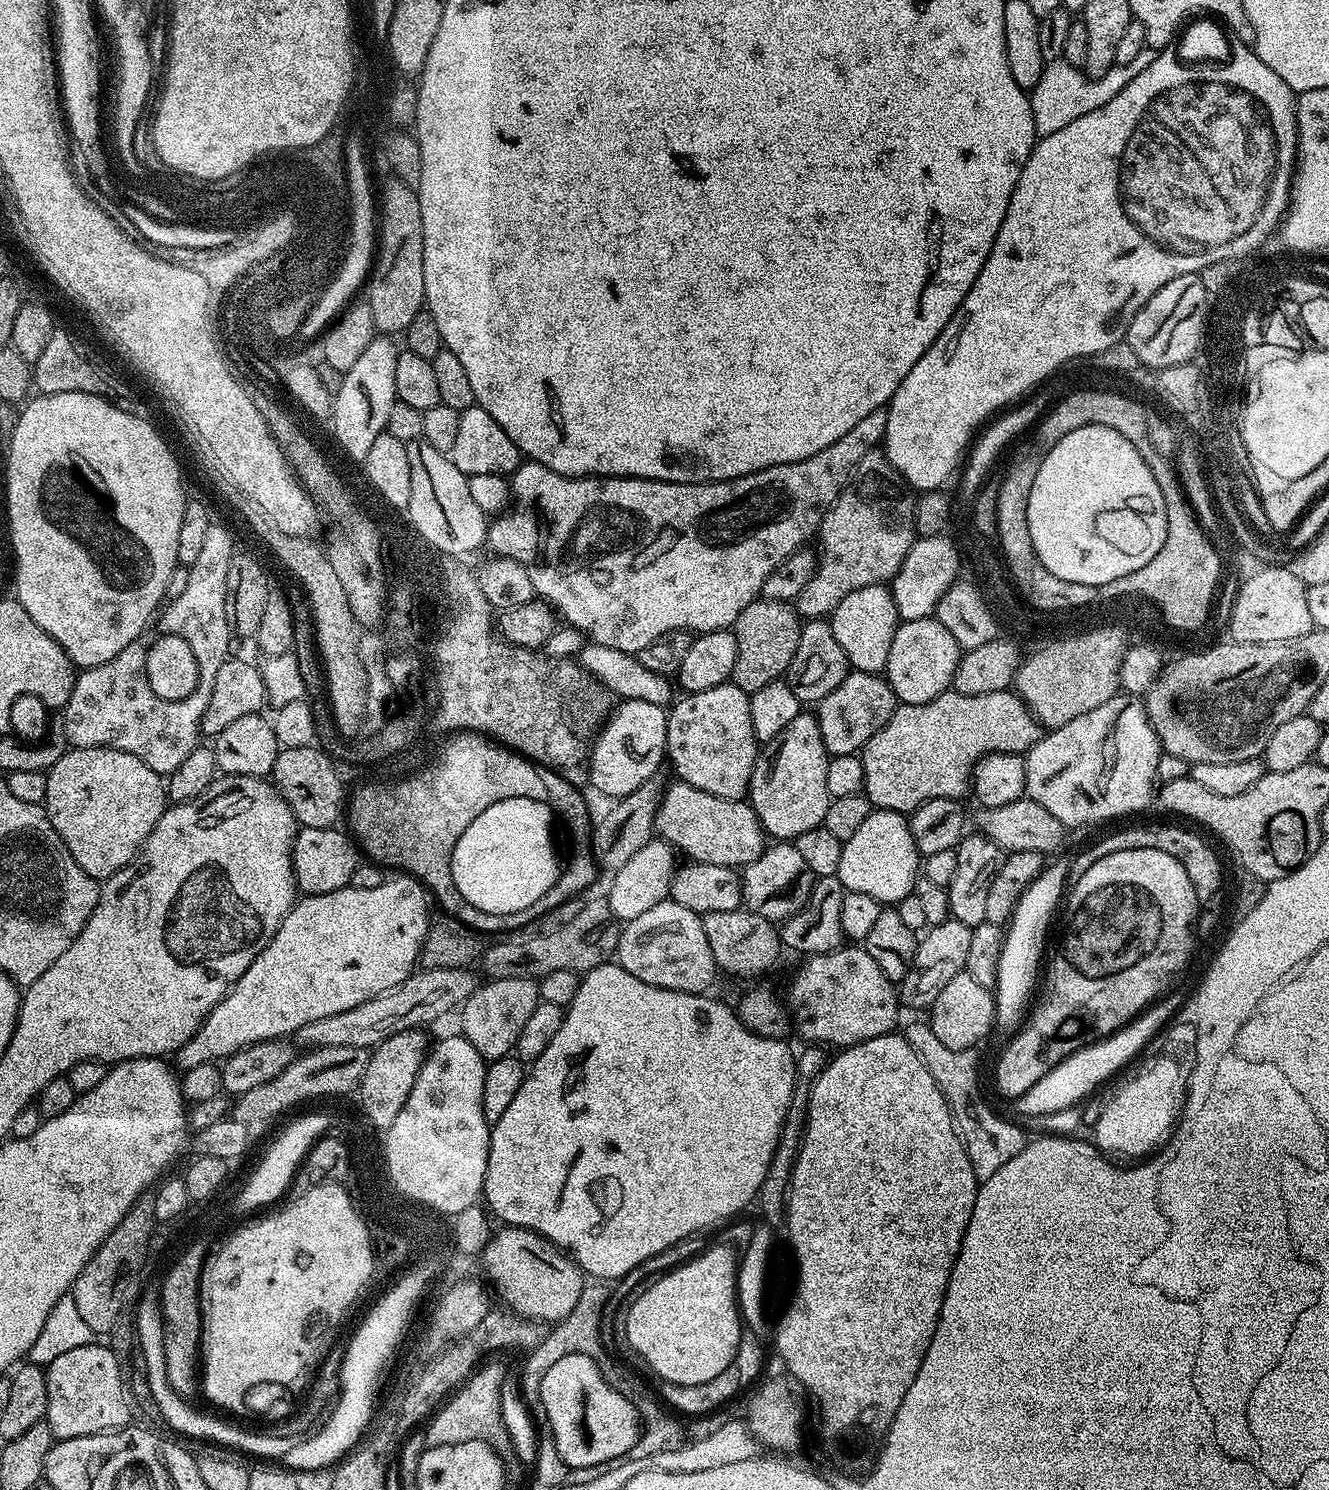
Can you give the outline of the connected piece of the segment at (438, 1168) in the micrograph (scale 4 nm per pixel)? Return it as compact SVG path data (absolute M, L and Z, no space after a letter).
M455 1035L448 1036L445 1040L438 1041L437 1044L435 1041L431 1045L428 1055L424 1057L424 1065L420 1067L420 1073L414 1082L414 1090L410 1090L410 1098L406 1098L406 1106L402 1106L402 1110L398 1110L398 1118L394 1118L394 1122L383 1133L382 1145L388 1150L387 1155L391 1161L392 1175L405 1192L411 1193L412 1196L418 1196L421 1200L428 1200L428 1203L432 1203L437 1208L466 1210L467 1207L475 1205L481 1199L484 1190L484 1175L488 1165L490 1125L482 1114L482 1082L486 1082L486 1061L478 1054L478 1050L474 1050L474 1046L470 1046L470 1042L464 1035Z

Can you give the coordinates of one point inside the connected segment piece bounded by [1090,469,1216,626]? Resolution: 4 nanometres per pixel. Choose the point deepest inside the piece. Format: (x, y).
(1181, 575)

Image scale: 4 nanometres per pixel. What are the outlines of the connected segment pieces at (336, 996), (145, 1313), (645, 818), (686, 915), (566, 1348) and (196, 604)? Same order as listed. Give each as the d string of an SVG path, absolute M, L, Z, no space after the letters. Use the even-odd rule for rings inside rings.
M407 874L393 876L396 876L393 880L392 877L385 878L382 886L371 890L358 890L349 886L342 890L334 890L330 894L304 896L297 899L296 903L292 905L292 909L286 914L286 918L278 926L274 938L270 938L270 942L262 950L262 954L258 954L258 958L254 958L254 962L246 970L246 974L242 974L242 978L238 978L236 985L229 990L224 999L218 1002L218 1006L214 1006L214 1010L206 1017L200 1029L181 1046L179 1052L175 1053L174 1060L180 1063L179 1067L185 1069L203 1064L216 1064L227 1060L235 1052L242 1051L250 1044L259 1044L261 1040L279 1040L291 1037L302 1026L306 1026L310 1022L318 1022L318 1018L330 1018L330 1014L342 1014L342 1010L354 1010L354 1006L362 1006L362 1002L383 992L389 992L392 988L397 988L405 978L412 975L420 958L420 947L428 933L430 896L419 880Z
M148 1286L138 1297L136 1312L136 1328L134 1335L142 1346L142 1358L146 1358L146 1374L150 1382L150 1394L161 1411L165 1425L184 1436L197 1436L200 1440L210 1440L218 1446L222 1440L228 1440L228 1422L223 1419L215 1420L212 1416L203 1416L196 1408L191 1408L185 1397L179 1396L170 1386L166 1374L166 1354L164 1353L164 1315L160 1313L159 1295L155 1287ZM137 1311L137 1312L136 1312Z
M657 774L646 778L646 782L638 786L638 790L628 796L619 797L614 806L609 807L606 818L595 821L592 829L592 855L596 857L596 863L601 869L617 870L626 865L638 850L653 839L656 832L656 815L666 787L666 780L662 777L663 775Z
M671 898L658 902L621 927L614 956L634 978L666 990L704 994L718 977L701 913L686 910L686 906L678 906Z
M585 1283L582 1295L579 1296L574 1310L570 1310L570 1314L566 1314L566 1318L559 1321L551 1329L546 1342L527 1353L528 1361L524 1364L524 1404L528 1407L529 1414L532 1415L532 1424L536 1427L537 1438L540 1439L540 1464L544 1468L552 1468L555 1464L558 1464L560 1455L552 1437L550 1422L546 1418L546 1406L542 1406L542 1398L536 1394L536 1368L550 1370L548 1360L558 1362L558 1358L566 1358L566 1354L586 1354L600 1367L600 1373L606 1378L606 1382L610 1382L612 1388L630 1394L633 1406L642 1417L642 1431L630 1453L632 1458L647 1458L652 1454L658 1454L660 1451L678 1450L686 1443L684 1428L676 1421L679 1419L655 1395L652 1397L648 1393L647 1386L636 1377L636 1372L632 1369L632 1366L617 1360L615 1356L605 1350L600 1333L609 1291L610 1288L607 1283Z
M214 522L210 530L206 530L206 539L202 545L198 559L189 567L186 590L176 594L159 615L161 633L178 635L190 644L194 658L197 660L197 685L186 698L180 701L164 701L151 692L145 668L145 653L138 650L136 644L126 646L122 654L110 658L110 662L102 662L93 668L85 668L77 675L74 686L70 690L70 698L62 709L64 736L74 748L113 748L126 754L134 754L150 770L161 774L171 774L178 766L182 766L186 754L198 747L196 736L199 735L200 718L208 709L210 694L214 690L214 678L218 678L218 670L222 670L225 660L229 659L228 643L234 640L234 632L226 618L226 570L230 570L230 562L234 555L232 536Z

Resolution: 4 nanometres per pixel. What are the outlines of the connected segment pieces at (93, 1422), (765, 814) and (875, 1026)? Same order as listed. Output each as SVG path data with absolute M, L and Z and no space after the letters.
M95 1342L61 1354L46 1366L46 1423L57 1441L129 1427L124 1379L111 1347Z
M811 711L800 715L772 740L763 745L756 757L752 785L748 796L752 809L758 814L760 825L769 837L780 842L792 842L798 834L821 827L826 818L829 795L826 790L826 766L830 759L822 742L819 719Z
M841 946L824 956L808 956L805 961L804 969L797 974L796 981L792 984L790 1012L794 1017L795 1031L797 1028L808 1042L819 1042L824 1046L851 1046L866 1042L870 1038L889 1035L895 1029L892 1027L896 1024L896 1015L902 1011L897 985L889 980L886 974L882 974L882 966L878 966L878 962L870 958L867 948Z

